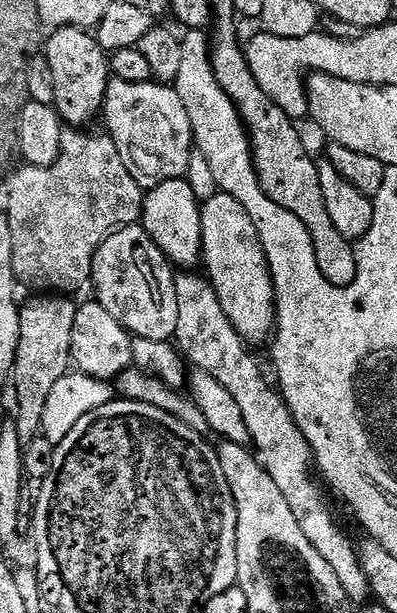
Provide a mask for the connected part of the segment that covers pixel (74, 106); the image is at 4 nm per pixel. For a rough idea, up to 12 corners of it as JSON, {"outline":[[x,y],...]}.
{"outline":[[64,26],[44,39],[52,106],[85,128],[105,108],[107,51],[90,31]]}

